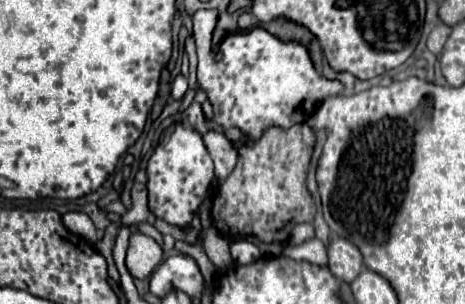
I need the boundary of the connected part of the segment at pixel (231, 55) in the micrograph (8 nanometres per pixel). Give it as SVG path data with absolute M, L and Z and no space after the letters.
M263 28L229 34L221 42L221 54L221 62L209 58L203 68L199 62L199 86L213 104L215 122L223 128L239 128L253 140L259 140L263 130L273 124L289 128L291 124L305 122L307 104L311 114L317 104L343 90L337 80L325 80L315 70L307 48L295 42L281 42Z

